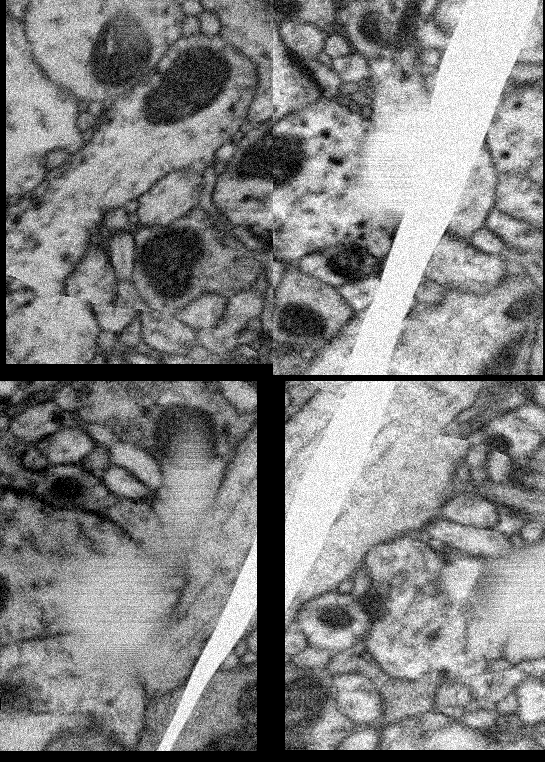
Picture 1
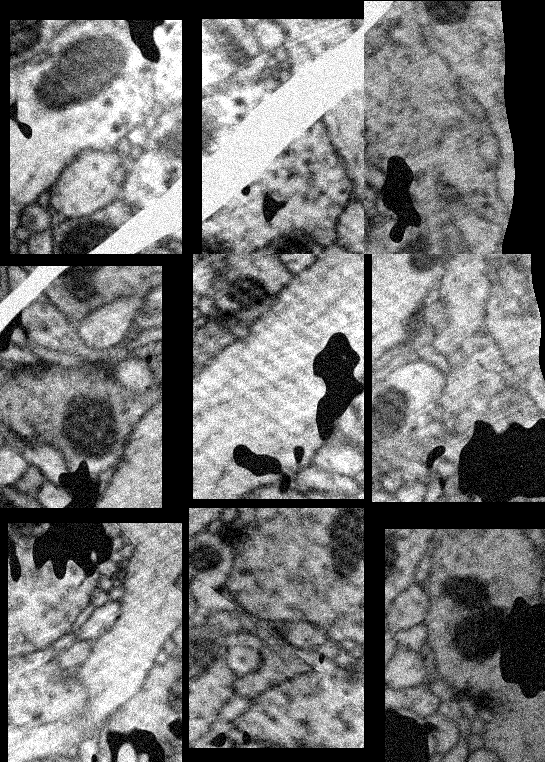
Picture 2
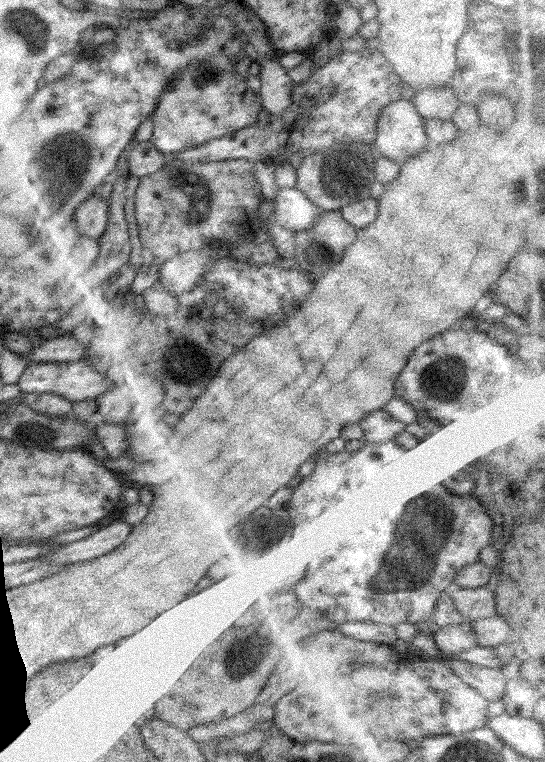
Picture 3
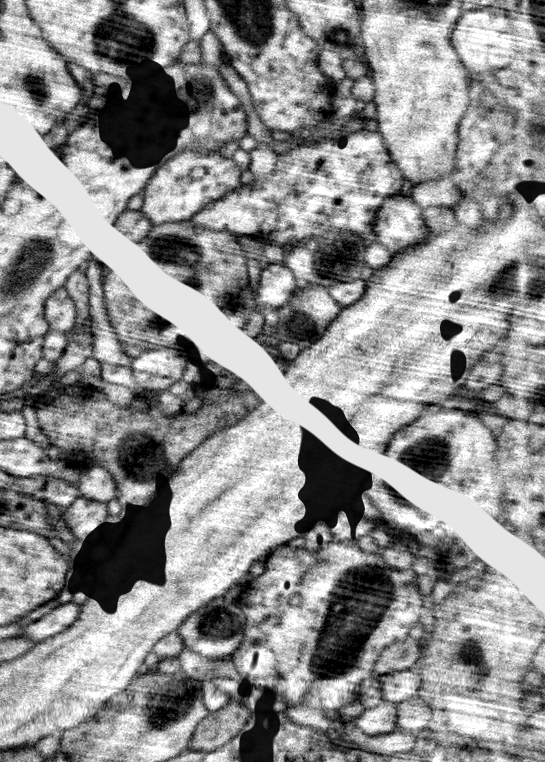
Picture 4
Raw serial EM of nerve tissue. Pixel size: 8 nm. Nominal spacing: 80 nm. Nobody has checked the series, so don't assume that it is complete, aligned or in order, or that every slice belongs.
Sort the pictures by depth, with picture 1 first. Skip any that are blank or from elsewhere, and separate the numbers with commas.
1, 2, 4, 3

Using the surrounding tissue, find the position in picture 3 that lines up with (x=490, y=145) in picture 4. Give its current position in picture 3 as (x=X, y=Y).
(x=492, y=63)

